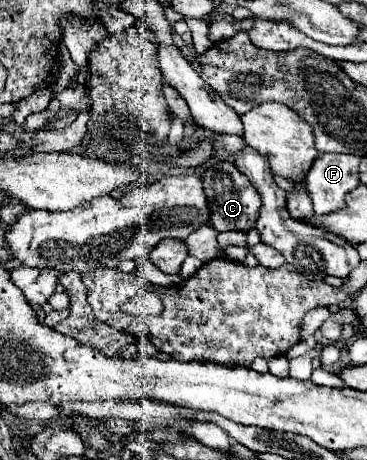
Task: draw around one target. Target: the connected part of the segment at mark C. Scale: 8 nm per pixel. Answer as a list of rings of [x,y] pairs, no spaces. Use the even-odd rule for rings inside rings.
[[[216,162],[212,168],[206,170],[204,174],[204,192],[210,202],[210,226],[216,232],[226,232],[226,230],[240,230],[248,232],[256,228],[256,220],[260,214],[260,194],[256,188],[250,184],[250,180],[238,172],[238,168],[230,162]]]

